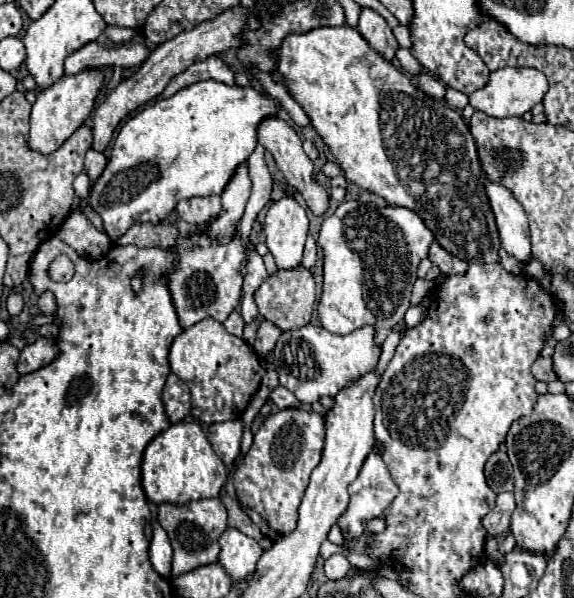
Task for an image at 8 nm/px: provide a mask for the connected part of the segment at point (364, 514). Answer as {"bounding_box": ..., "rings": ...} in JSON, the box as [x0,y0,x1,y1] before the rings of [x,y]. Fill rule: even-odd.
{"bounding_box":[337,452,399,552],"rings":[[[371,452],[371,454],[365,458],[365,462],[363,462],[363,468],[361,468],[357,480],[353,480],[353,482],[349,484],[349,498],[351,498],[351,500],[349,500],[347,510],[343,512],[343,516],[341,516],[339,522],[337,522],[337,526],[339,526],[341,532],[345,534],[343,546],[341,546],[345,552],[351,552],[351,546],[353,546],[357,540],[373,536],[373,532],[367,530],[367,522],[373,520],[373,518],[385,518],[385,510],[391,506],[391,502],[397,498],[397,494],[399,494],[399,486],[397,486],[395,480],[391,478],[387,464],[383,462],[383,458],[381,458],[379,454],[373,454],[373,452]]]}

